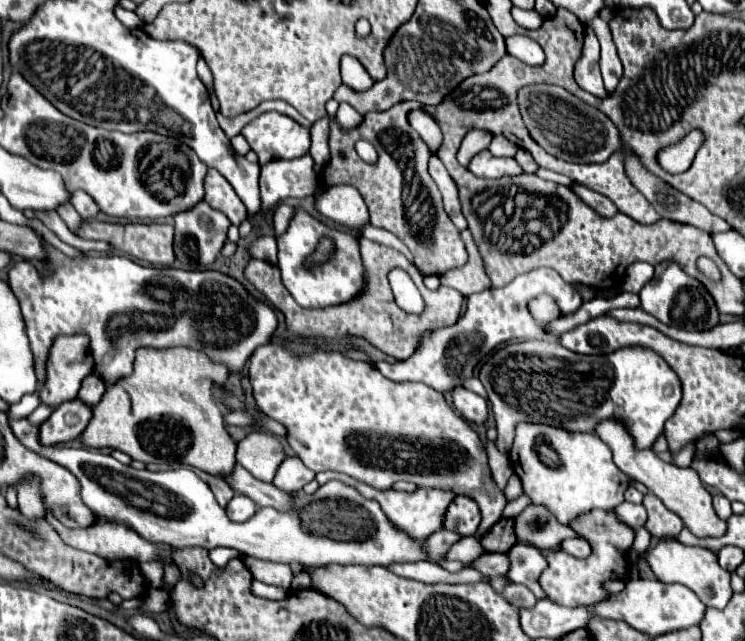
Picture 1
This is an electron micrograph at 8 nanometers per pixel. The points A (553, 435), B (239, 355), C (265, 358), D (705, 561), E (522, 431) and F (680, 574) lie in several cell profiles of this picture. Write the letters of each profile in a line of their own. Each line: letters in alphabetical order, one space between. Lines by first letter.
A E
B
C
D F

